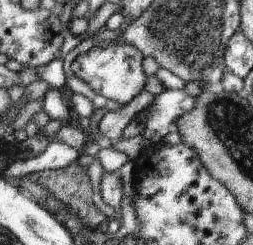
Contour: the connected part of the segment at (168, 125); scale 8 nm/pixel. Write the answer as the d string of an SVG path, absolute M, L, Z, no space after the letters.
M184 89L164 90L153 98L141 116L145 116L142 136L147 143L160 144L167 139L169 132L176 130L176 121L183 113L189 112L195 104L195 99Z

